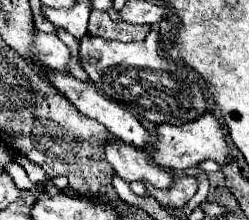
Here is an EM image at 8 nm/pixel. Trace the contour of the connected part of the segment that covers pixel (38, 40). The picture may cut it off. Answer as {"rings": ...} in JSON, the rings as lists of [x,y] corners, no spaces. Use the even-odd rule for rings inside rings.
{"rings":[[[37,32],[35,38],[33,38],[33,46],[31,48],[35,50],[35,58],[39,58],[39,62],[43,62],[47,68],[67,72],[69,50],[55,34]]]}

